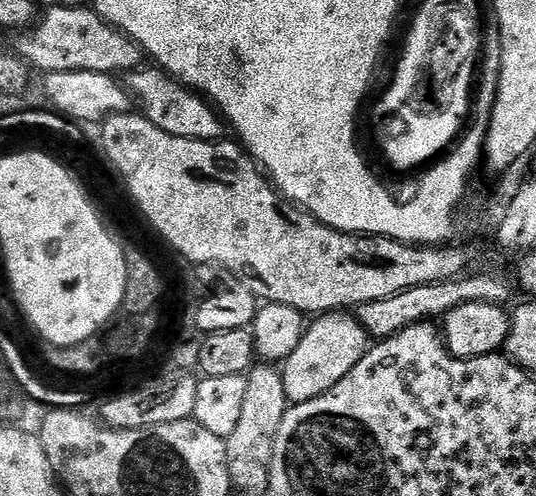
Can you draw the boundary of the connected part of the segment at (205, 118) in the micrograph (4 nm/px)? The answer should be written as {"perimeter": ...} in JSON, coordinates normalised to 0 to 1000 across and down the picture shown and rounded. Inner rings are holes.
{"perimeter":[[[272,137],[244,139],[231,155],[233,177],[254,206],[263,234],[291,248],[299,264],[313,264],[313,272],[328,272],[336,280],[410,284],[424,274],[425,254],[420,242],[377,190],[353,179],[330,155],[317,153],[308,139]]]}

